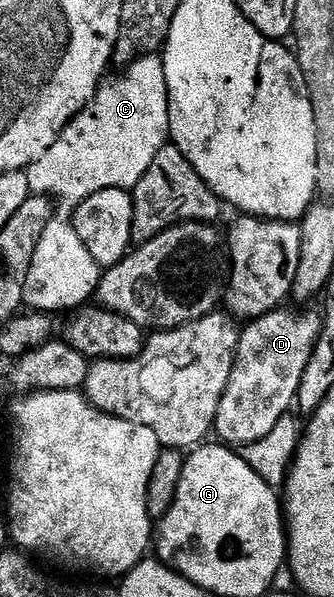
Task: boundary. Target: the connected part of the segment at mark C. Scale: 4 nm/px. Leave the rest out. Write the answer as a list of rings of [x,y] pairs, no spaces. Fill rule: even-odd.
[[[156,55],[140,57],[121,73],[124,73],[121,77],[116,77],[113,81],[105,80],[97,88],[92,102],[65,127],[54,147],[50,147],[46,155],[42,155],[39,161],[30,166],[31,192],[50,195],[59,215],[53,216],[52,224],[46,227],[46,231],[42,231],[42,239],[38,239],[38,251],[34,251],[26,290],[26,305],[29,310],[56,315],[59,309],[76,311],[85,303],[91,302],[88,301],[91,297],[93,300],[100,284],[102,269],[90,251],[86,251],[82,239],[78,239],[76,228],[69,224],[69,218],[76,212],[78,205],[98,191],[113,187],[135,187],[138,179],[146,175],[146,167],[154,163],[154,155],[158,155],[158,151],[169,144],[168,88],[163,60]]]

